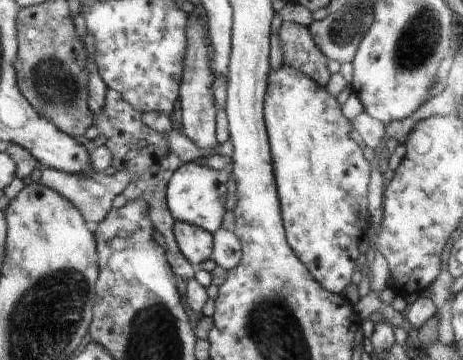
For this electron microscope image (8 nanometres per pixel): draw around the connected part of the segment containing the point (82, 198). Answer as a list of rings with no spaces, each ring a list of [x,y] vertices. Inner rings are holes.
[[[46,168],[41,178],[41,182],[47,185],[47,187],[51,187],[57,193],[65,195],[67,199],[71,199],[81,209],[85,219],[97,221],[97,223],[107,219],[107,216],[113,211],[115,197],[119,197],[121,193],[124,193],[129,185],[131,185],[131,181],[135,181],[135,175],[127,173],[127,171],[118,171],[111,176],[107,175],[106,172],[95,170],[95,173],[91,173],[91,177],[85,177],[85,175],[71,175],[71,173],[59,171],[57,168]]]

